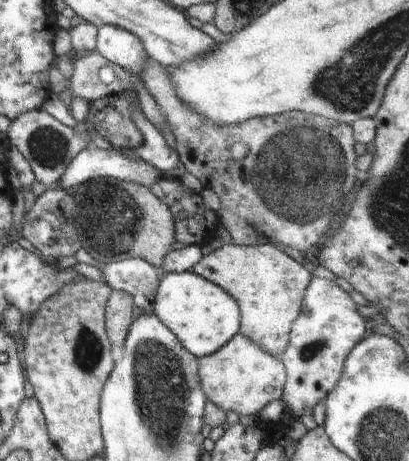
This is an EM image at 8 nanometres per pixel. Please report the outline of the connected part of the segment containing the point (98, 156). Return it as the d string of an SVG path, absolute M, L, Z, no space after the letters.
M92 144L82 149L74 158L73 161L67 166L65 173L60 177L58 187L62 190L77 187L79 184L85 183L95 177L99 178L113 178L118 180L128 180L150 187L160 179L161 172L152 165L149 165L145 160L133 161L122 152L116 152L103 145Z

